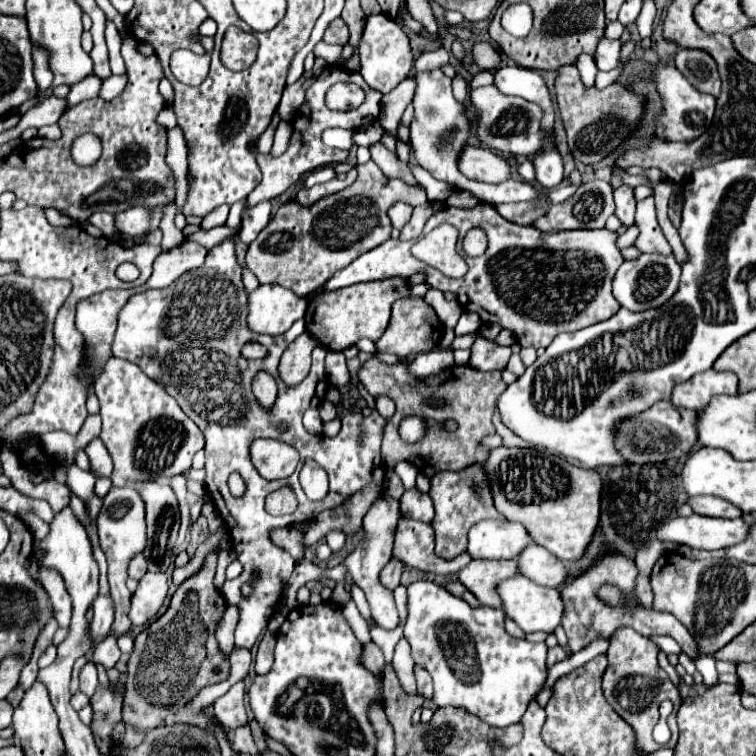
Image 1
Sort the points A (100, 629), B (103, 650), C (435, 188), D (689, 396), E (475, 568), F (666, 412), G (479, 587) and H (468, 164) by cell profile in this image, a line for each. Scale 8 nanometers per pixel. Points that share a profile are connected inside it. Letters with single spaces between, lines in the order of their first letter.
A
B
C
D
E G
F
H

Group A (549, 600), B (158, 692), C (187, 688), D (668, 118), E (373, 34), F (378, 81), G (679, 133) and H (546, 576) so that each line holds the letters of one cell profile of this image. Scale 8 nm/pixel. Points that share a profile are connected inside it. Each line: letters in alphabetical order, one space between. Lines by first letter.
A
B C
D G
E F
H

